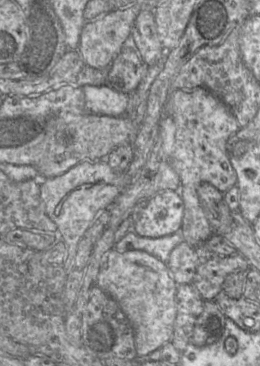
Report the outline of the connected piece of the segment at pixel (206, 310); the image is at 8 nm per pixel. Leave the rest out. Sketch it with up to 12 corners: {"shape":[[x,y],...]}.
{"shape":[[214,300],[204,301],[190,343],[219,340],[226,318]]}

